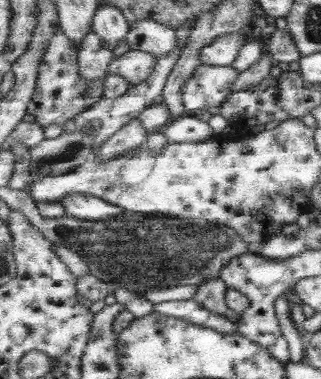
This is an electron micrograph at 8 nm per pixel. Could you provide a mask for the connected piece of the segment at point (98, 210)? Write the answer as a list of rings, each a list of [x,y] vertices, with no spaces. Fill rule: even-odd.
[[[72,193],[66,195],[60,202],[66,208],[67,217],[74,217],[78,220],[100,221],[108,216],[118,216],[118,213],[126,213],[122,207],[116,206],[111,202],[106,202],[100,197],[86,195],[84,193]]]

